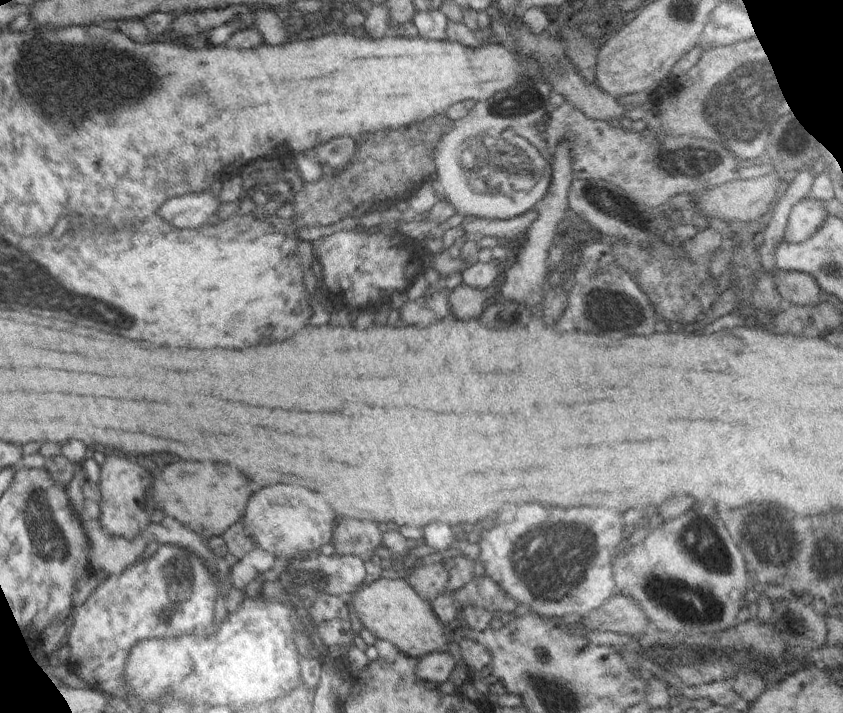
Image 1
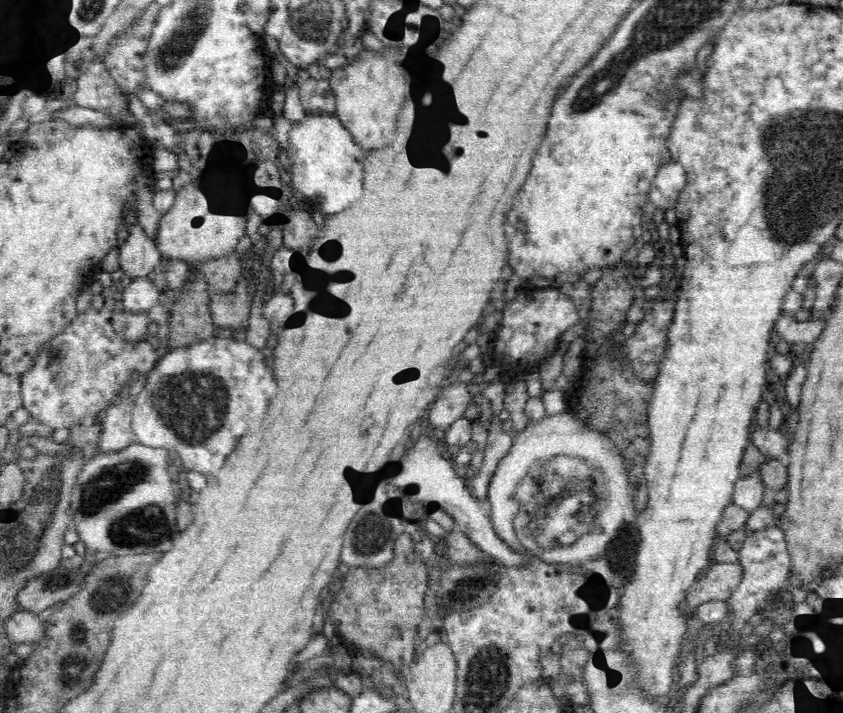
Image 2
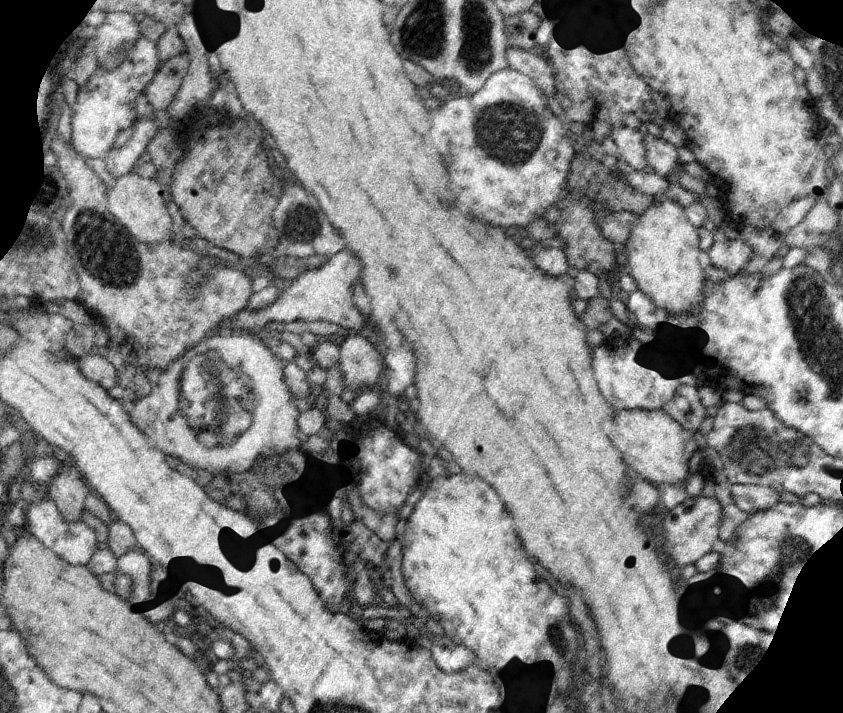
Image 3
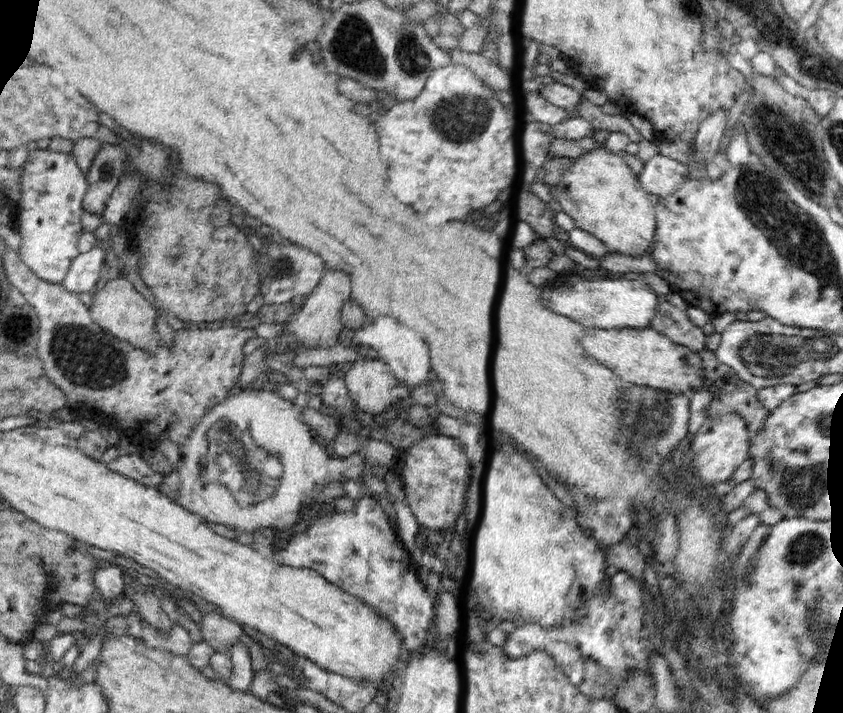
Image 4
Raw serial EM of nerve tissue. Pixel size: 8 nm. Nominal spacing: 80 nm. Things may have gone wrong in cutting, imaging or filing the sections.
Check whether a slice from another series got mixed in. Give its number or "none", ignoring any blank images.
none

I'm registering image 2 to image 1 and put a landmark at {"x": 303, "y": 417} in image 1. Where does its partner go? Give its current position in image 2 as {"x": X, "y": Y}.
{"x": 426, "y": 228}

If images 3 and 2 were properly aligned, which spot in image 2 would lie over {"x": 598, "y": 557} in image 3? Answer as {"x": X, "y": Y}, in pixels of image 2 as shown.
{"x": 495, "y": 101}

